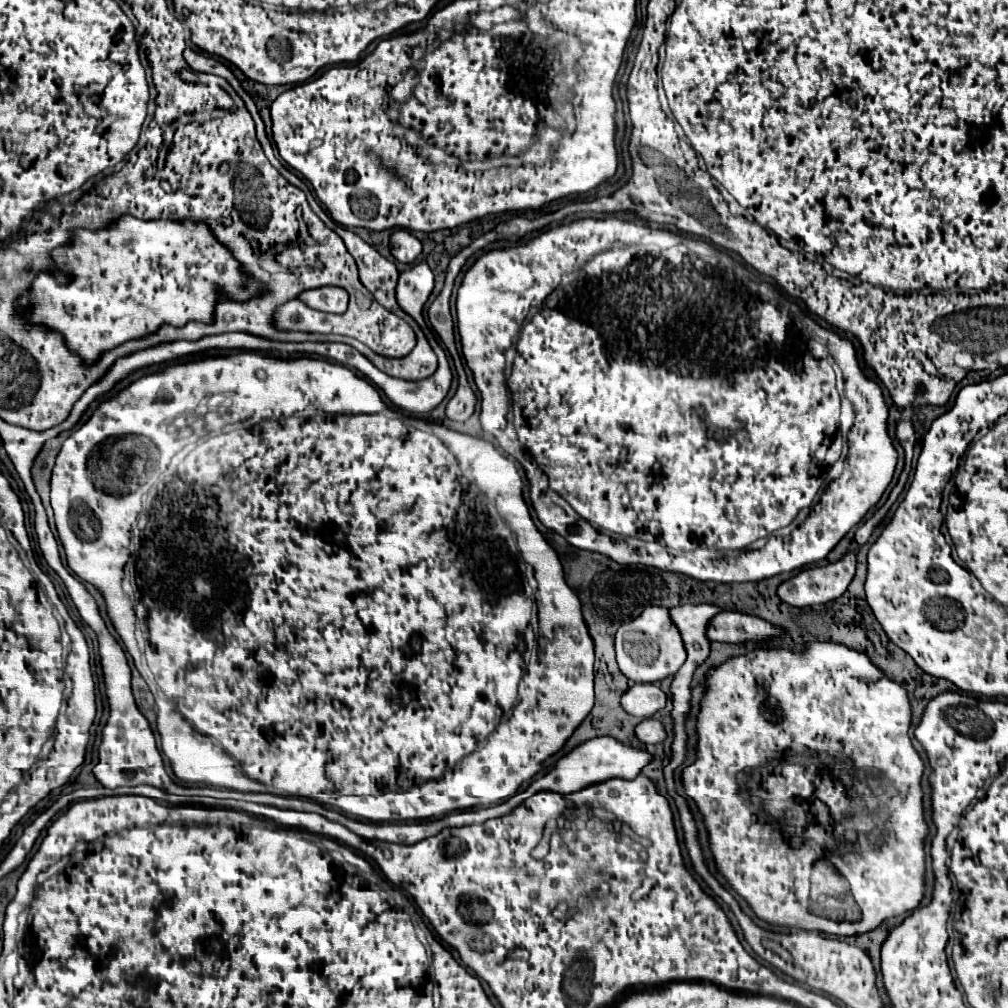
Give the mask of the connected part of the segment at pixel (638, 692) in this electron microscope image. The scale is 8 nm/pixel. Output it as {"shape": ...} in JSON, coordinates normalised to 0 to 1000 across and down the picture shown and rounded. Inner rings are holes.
{"shape":[[[628,679],[616,692],[618,702],[634,712],[644,712],[660,702],[660,687],[652,679]]]}

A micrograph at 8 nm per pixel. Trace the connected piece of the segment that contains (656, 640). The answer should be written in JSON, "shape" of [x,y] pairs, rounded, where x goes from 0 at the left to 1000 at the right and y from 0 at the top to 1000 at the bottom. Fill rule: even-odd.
{"shape":[[[644,601],[628,617],[616,619],[610,629],[610,645],[614,665],[628,677],[652,677],[662,671],[668,671],[682,653],[676,629],[666,617],[664,605],[658,601]]]}

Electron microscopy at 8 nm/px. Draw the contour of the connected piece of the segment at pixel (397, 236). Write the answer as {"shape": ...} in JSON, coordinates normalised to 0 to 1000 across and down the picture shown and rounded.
{"shape":[[[394,228],[388,232],[388,252],[400,262],[412,262],[416,252],[420,250],[418,240],[406,232],[404,228]]]}

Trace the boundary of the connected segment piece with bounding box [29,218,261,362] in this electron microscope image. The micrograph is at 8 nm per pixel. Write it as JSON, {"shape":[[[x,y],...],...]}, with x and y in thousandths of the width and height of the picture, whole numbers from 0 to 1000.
{"shape":[[[118,216],[104,230],[74,228],[72,242],[66,248],[55,248],[53,256],[74,276],[66,286],[61,286],[47,272],[39,272],[33,278],[29,294],[33,300],[31,315],[37,321],[45,321],[57,329],[63,329],[66,343],[86,359],[94,359],[102,347],[154,329],[160,321],[182,323],[182,319],[188,317],[209,319],[219,288],[233,298],[245,298],[259,290],[257,282],[249,282],[239,272],[237,262],[227,248],[219,244],[203,224],[191,224],[189,220],[140,220],[136,216]]]}

